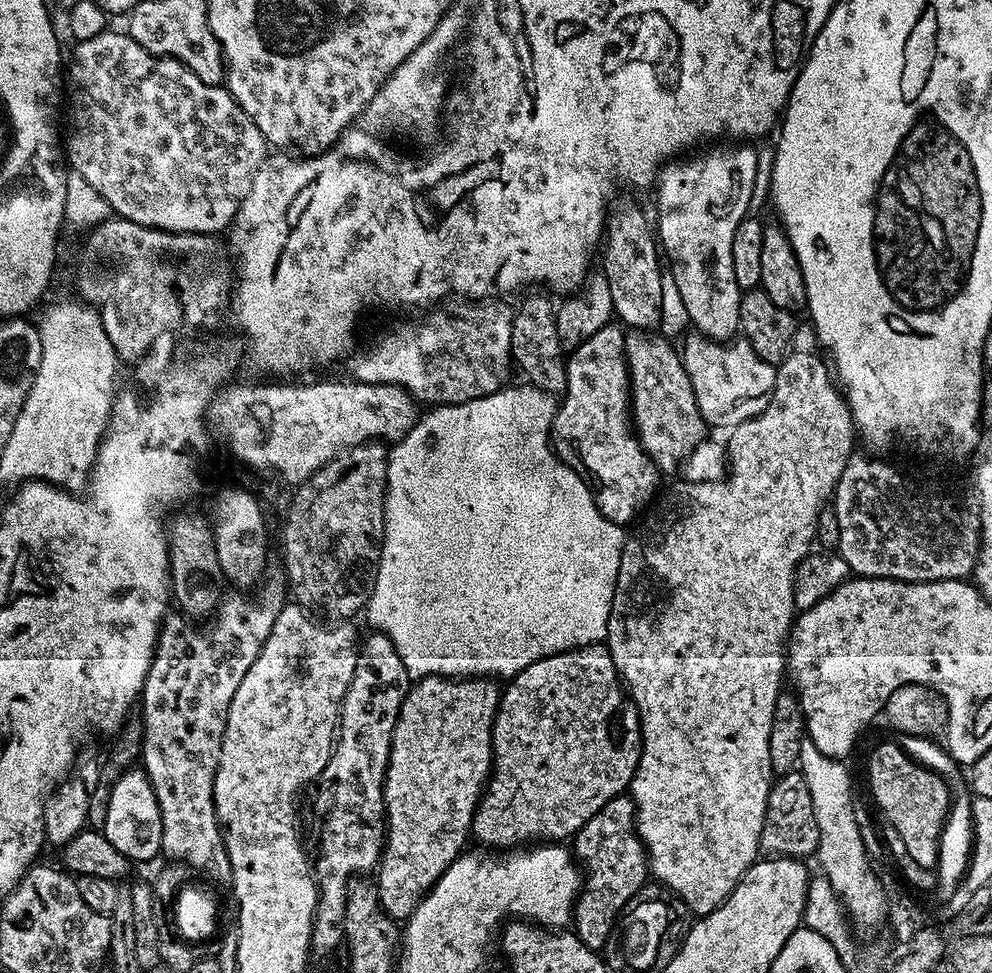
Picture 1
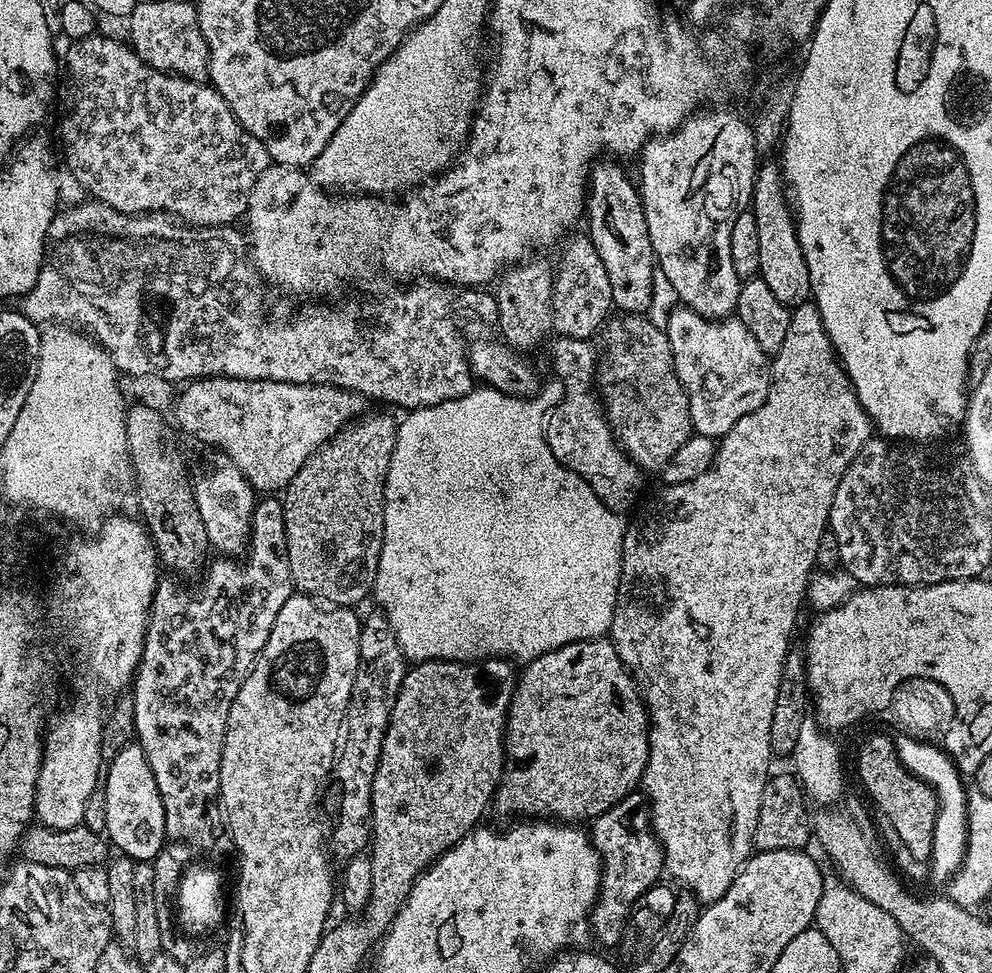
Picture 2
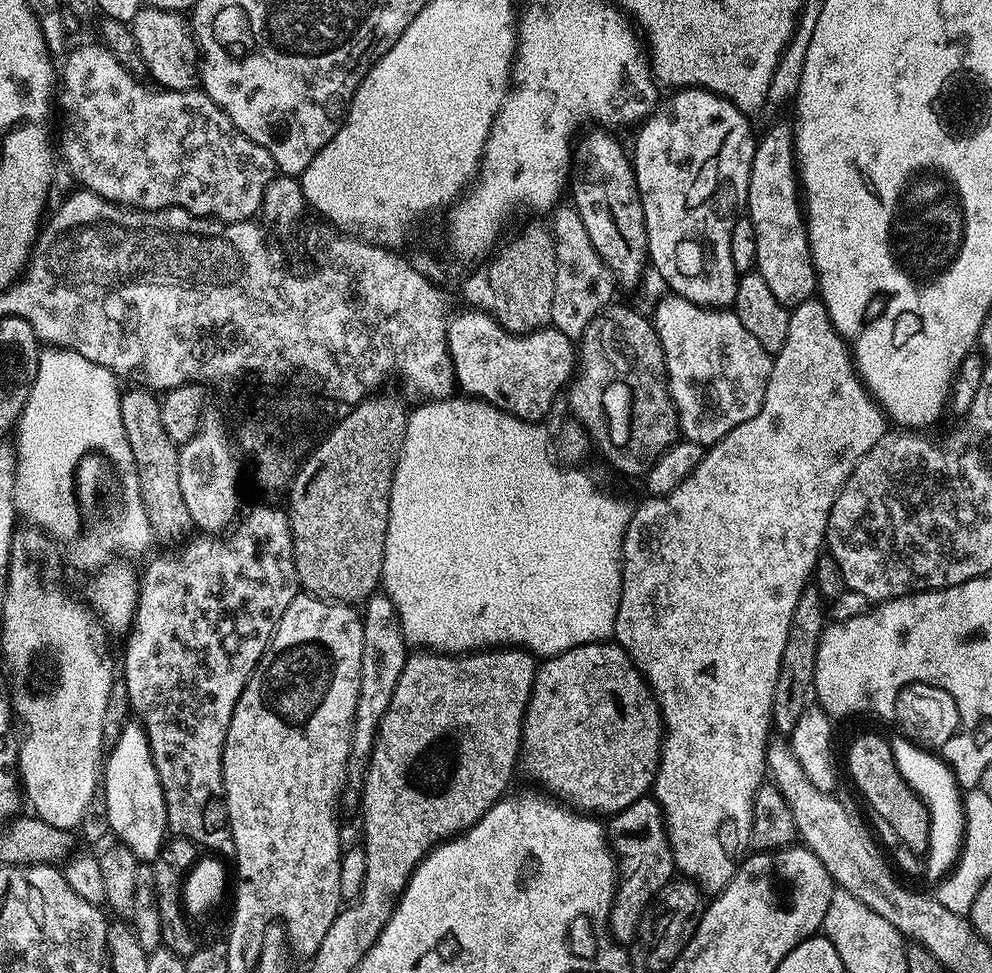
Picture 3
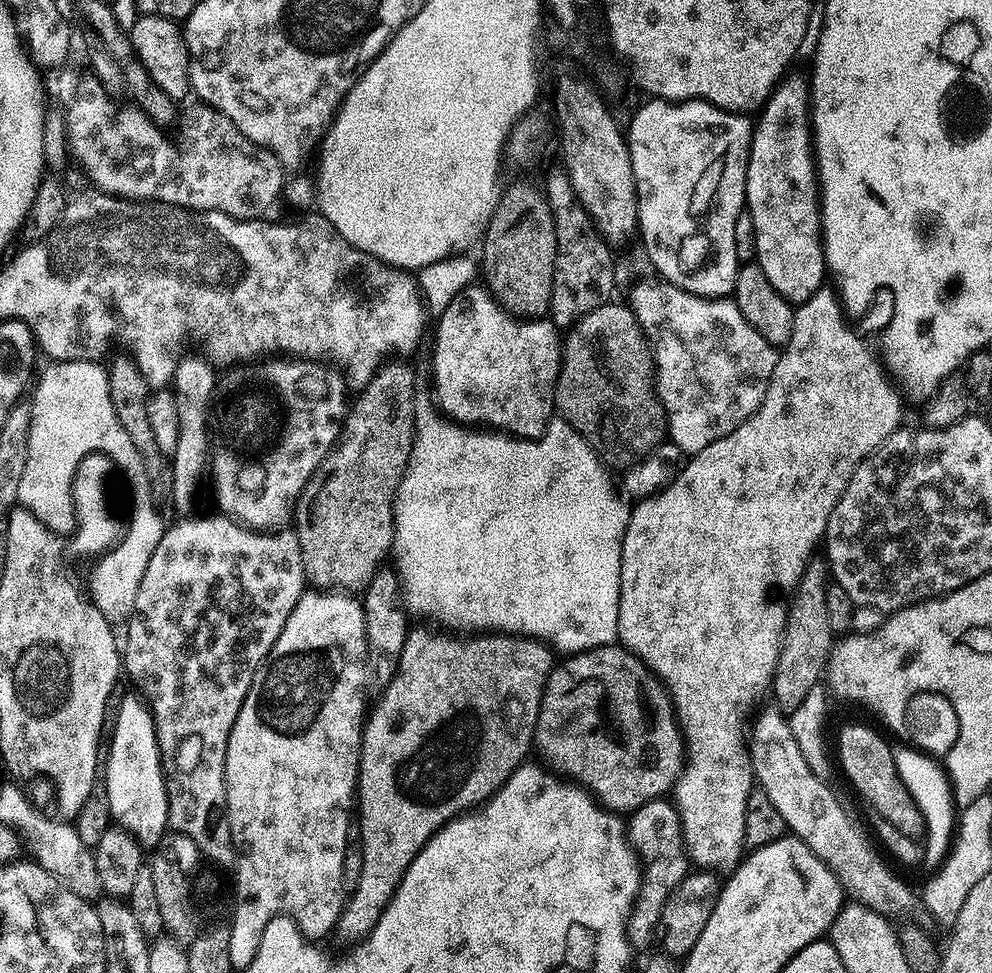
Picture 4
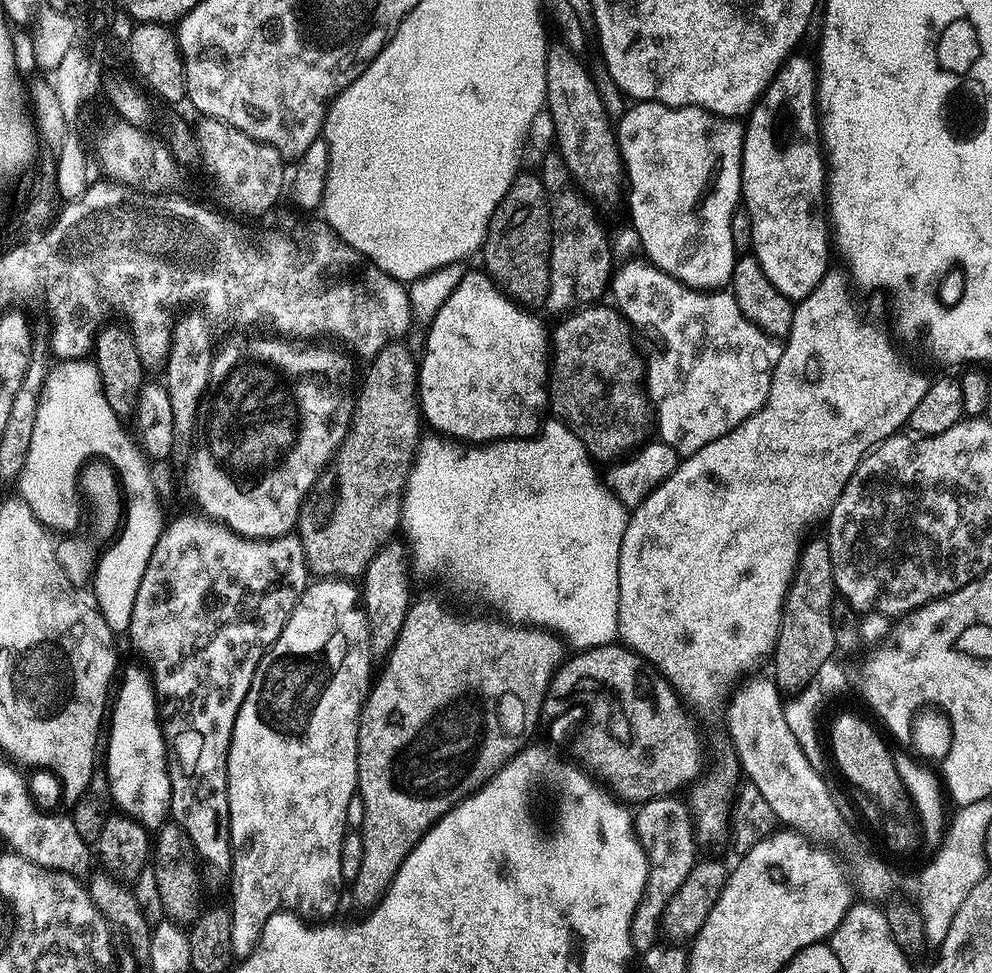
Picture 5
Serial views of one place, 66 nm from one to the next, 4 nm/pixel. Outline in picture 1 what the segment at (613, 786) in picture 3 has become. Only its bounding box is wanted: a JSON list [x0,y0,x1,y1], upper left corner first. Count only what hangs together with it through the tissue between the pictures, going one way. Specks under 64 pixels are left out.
[470,643,640,850]

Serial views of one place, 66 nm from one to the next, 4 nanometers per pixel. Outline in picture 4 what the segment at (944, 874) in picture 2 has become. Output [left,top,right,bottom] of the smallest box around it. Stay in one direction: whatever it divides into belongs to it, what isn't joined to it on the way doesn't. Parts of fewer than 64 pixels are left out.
[893,744,956,870]

